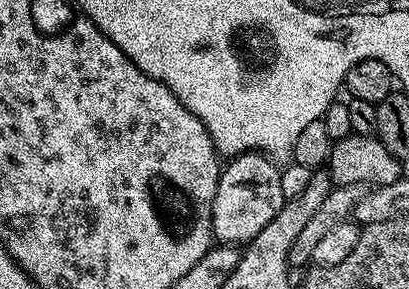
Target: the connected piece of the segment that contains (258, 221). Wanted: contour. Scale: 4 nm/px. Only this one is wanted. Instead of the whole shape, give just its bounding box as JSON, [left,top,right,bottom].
[212,152,287,245]

